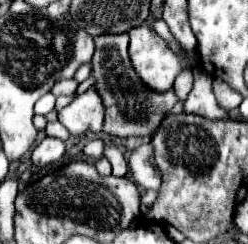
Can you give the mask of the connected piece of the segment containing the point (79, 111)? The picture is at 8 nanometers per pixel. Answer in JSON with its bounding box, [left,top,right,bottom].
[59,88,103,136]

